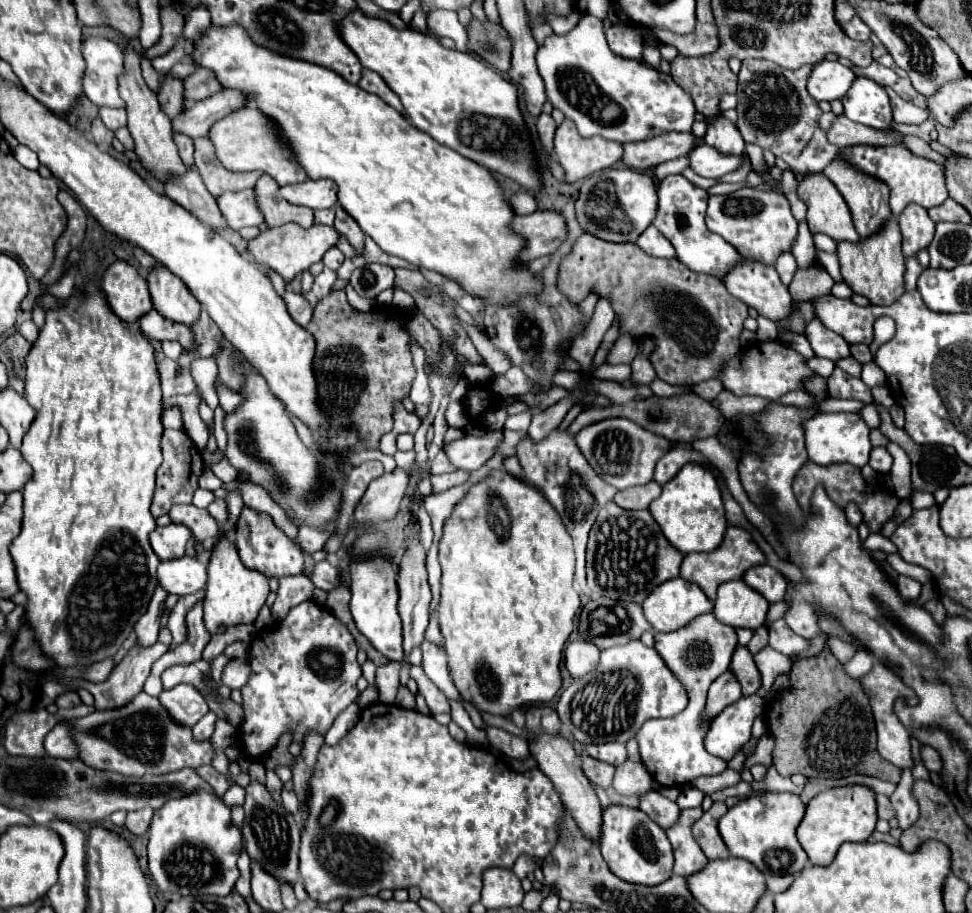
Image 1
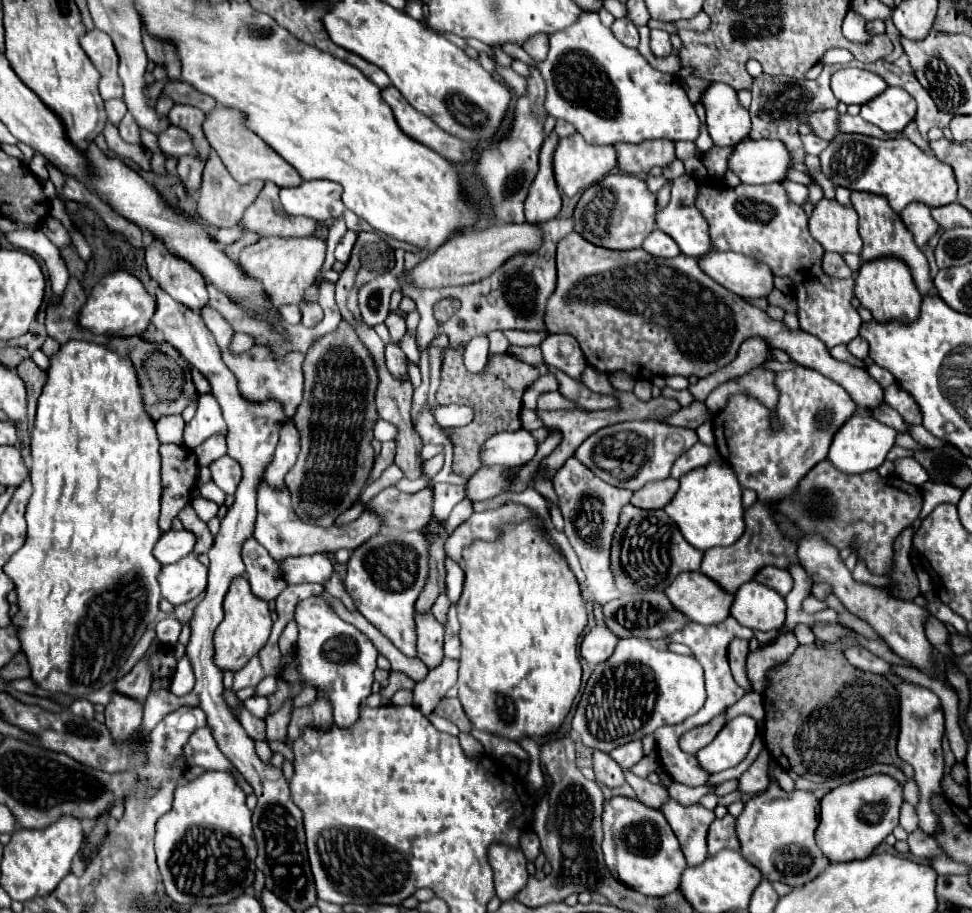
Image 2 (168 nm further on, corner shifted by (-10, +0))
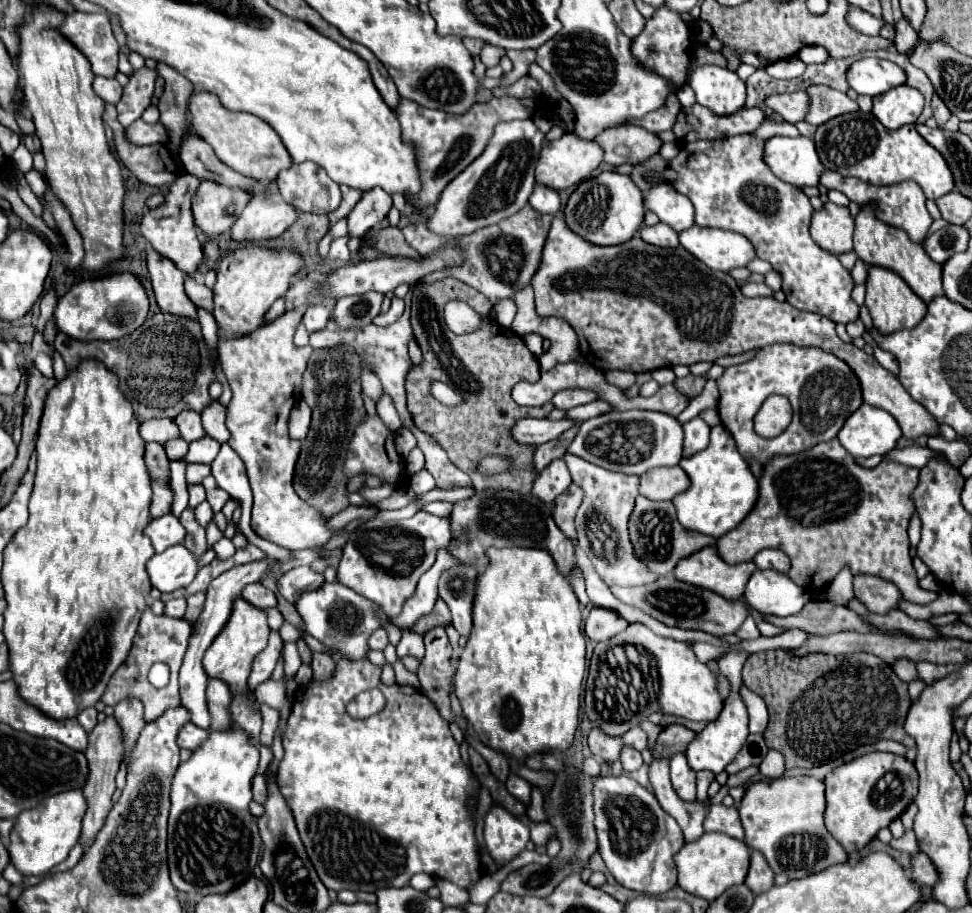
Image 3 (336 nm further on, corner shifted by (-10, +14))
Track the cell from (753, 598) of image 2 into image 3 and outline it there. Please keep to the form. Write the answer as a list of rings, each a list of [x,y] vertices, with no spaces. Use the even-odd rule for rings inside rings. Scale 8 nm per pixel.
[[[756,569],[744,589],[746,603],[762,615],[794,615],[810,599],[806,589],[796,585],[788,575],[778,571]]]

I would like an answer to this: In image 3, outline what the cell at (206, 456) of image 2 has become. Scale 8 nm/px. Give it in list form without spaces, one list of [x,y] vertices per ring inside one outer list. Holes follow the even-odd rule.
[[[204,435],[190,443],[190,449],[188,449],[184,461],[186,463],[212,463],[214,457],[218,455],[218,451],[220,451],[220,443],[212,441],[210,437]]]

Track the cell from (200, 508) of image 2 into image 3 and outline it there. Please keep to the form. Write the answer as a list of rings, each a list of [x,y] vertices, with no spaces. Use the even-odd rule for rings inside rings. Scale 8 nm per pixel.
[[[202,501],[202,503],[194,509],[194,513],[196,513],[196,519],[198,519],[198,523],[200,523],[202,527],[206,527],[206,525],[212,521],[212,517],[214,517],[212,507],[210,507],[208,501]]]

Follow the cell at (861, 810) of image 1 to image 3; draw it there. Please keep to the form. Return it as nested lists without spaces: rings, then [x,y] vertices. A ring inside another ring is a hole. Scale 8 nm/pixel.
[[[868,753],[862,755],[850,763],[844,763],[836,767],[832,773],[826,775],[826,811],[824,821],[828,833],[848,851],[856,853],[860,851],[870,839],[876,837],[876,833],[884,827],[888,827],[900,813],[914,801],[918,793],[918,773],[912,771],[914,763],[906,761],[900,755],[892,753]],[[912,777],[914,777],[914,791],[912,791]],[[882,779],[882,803],[874,801],[876,785]]]

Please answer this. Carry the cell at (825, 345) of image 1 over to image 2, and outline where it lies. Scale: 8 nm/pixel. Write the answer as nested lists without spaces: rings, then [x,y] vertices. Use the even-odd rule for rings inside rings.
[[[698,181],[696,209],[708,223],[710,241],[716,251],[734,251],[766,263],[774,275],[788,277],[798,301],[798,323],[806,333],[816,335],[828,349],[850,343],[858,337],[862,319],[852,307],[854,279],[830,277],[822,271],[824,249],[808,233],[804,209],[792,203],[782,185],[746,185],[718,187],[720,183]]]

